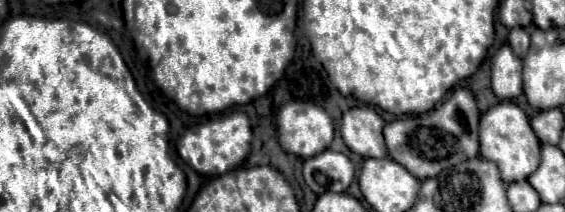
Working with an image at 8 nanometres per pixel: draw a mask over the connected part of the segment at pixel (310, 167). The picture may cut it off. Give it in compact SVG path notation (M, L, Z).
M325 150L303 162L303 178L305 184L315 192L347 192L351 180L355 176L351 160L333 150Z

